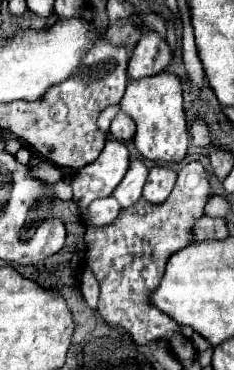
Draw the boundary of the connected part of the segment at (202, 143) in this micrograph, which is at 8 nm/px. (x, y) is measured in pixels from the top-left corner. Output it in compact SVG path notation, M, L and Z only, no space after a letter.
M197 117L195 123L191 125L191 137L193 137L193 143L199 145L199 147L207 147L211 145L211 137L209 137L209 129L207 125Z

